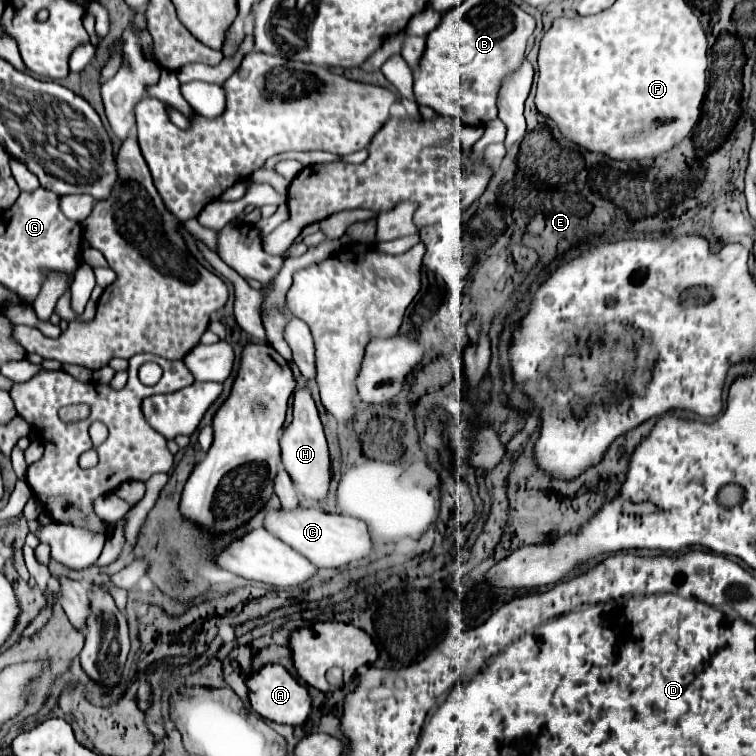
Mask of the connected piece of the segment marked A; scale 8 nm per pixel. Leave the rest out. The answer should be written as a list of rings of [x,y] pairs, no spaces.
[[[271,664],[261,668],[257,674],[253,674],[247,680],[249,686],[249,698],[251,698],[251,708],[277,724],[287,724],[287,726],[303,726],[307,718],[311,716],[311,696],[305,686],[301,686],[283,666]]]

